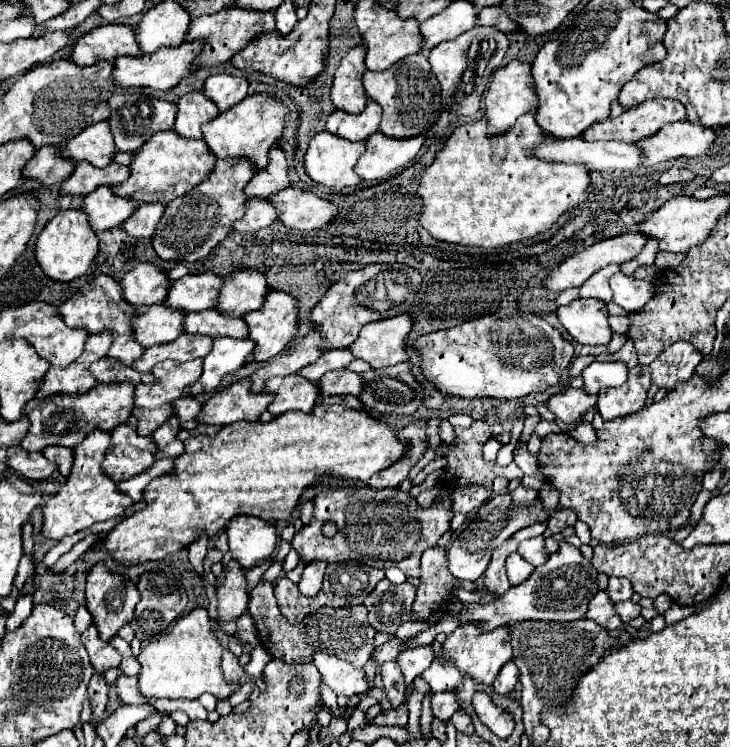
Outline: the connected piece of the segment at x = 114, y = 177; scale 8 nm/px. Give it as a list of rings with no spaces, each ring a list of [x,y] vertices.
[[[78,161],[68,181],[60,185],[60,195],[86,195],[102,185],[114,185],[126,181],[130,169],[124,165],[110,163],[104,169],[94,169],[94,165],[86,165],[86,161]]]

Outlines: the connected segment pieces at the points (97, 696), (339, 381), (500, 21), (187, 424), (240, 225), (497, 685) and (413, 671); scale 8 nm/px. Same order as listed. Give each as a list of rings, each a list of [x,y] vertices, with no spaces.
[[[94,673],[92,679],[90,679],[88,699],[90,699],[94,721],[102,721],[104,709],[106,709],[106,701],[108,701],[108,683],[106,683],[104,677],[98,677],[98,673]]]
[[[336,369],[326,373],[318,381],[318,389],[320,399],[330,395],[358,395],[362,389],[362,377],[358,377],[358,373],[348,369]]]
[[[500,7],[480,9],[476,17],[478,17],[480,27],[494,27],[494,29],[498,29],[502,33],[512,33],[512,31],[518,29],[518,25],[514,25],[514,21],[510,17],[506,17]]]
[[[176,399],[174,403],[172,403],[172,413],[178,417],[178,421],[180,421],[180,425],[182,425],[182,429],[188,429],[188,431],[192,431],[192,429],[196,429],[196,415],[200,413],[200,403],[196,401],[196,399]]]
[[[248,199],[246,213],[240,221],[234,223],[234,231],[252,233],[252,231],[268,227],[272,221],[276,221],[276,213],[266,199]]]
[[[508,661],[508,663],[500,669],[500,673],[498,673],[496,681],[494,681],[494,691],[496,691],[498,695],[506,695],[506,693],[510,693],[510,691],[514,689],[516,683],[518,683],[518,667],[516,667],[512,661]]]
[[[418,645],[414,649],[408,649],[406,653],[400,653],[400,657],[398,657],[398,665],[404,673],[406,683],[410,683],[418,675],[422,675],[433,661],[434,649],[432,649],[432,645]]]

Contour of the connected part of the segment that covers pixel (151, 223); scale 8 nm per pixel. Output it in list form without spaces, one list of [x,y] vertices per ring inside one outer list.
[[[140,205],[122,223],[122,229],[132,237],[152,237],[162,213],[164,213],[164,205]]]

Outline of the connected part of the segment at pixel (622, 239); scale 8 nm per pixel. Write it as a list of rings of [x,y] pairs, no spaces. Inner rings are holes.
[[[624,233],[612,239],[598,241],[596,245],[584,249],[562,261],[546,279],[544,287],[550,291],[564,291],[568,287],[580,287],[590,275],[610,263],[626,263],[634,259],[644,247],[646,237],[640,233]]]

